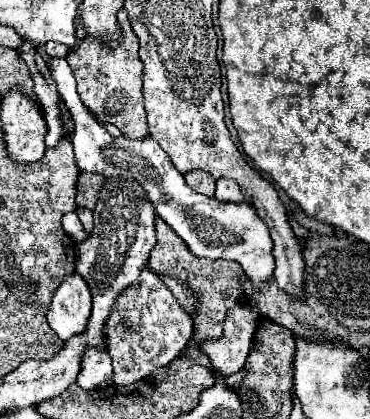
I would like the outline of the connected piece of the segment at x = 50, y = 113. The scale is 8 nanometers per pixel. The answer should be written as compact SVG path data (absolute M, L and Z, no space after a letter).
M23 43L17 51L29 67L29 75L35 83L33 93L37 95L37 99L41 101L43 111L45 111L45 121L49 127L45 143L47 143L47 147L55 147L67 135L67 131L61 125L61 109L63 109L61 95L55 87L55 81L51 79L51 73L47 71L47 63L45 63L41 51L33 45L27 45L27 43Z

